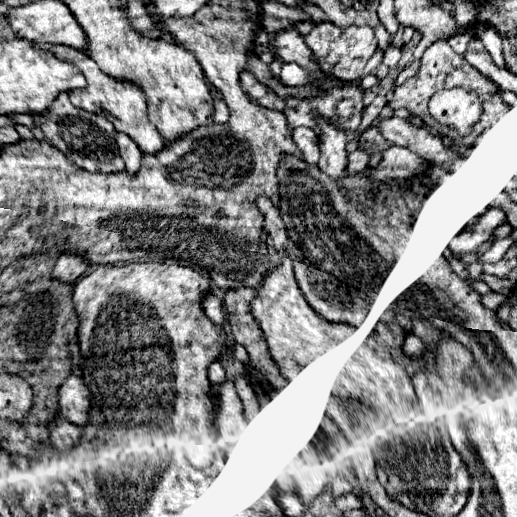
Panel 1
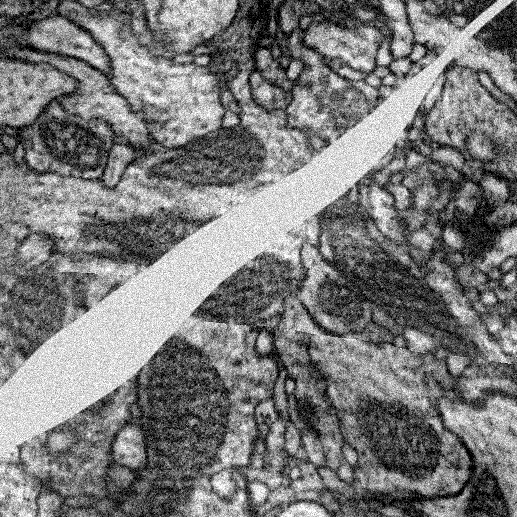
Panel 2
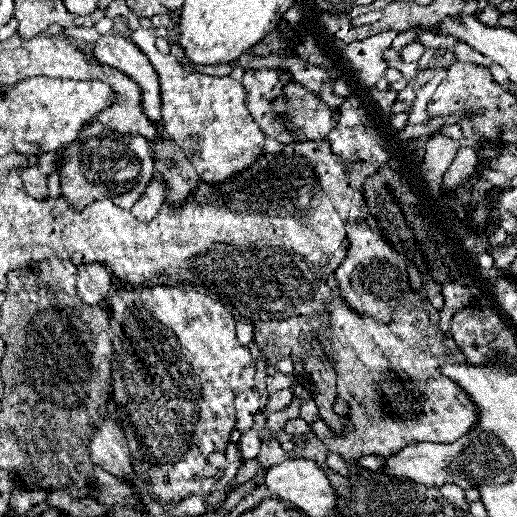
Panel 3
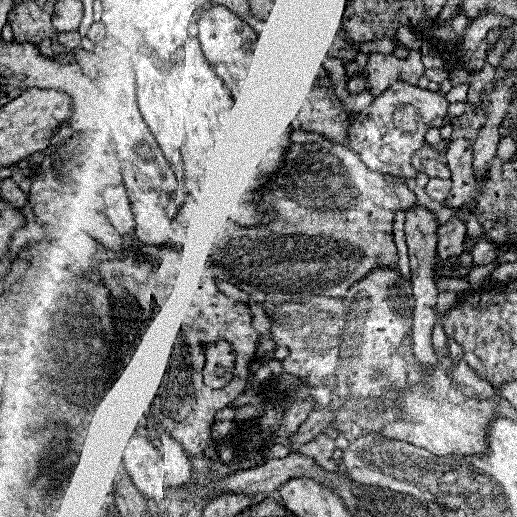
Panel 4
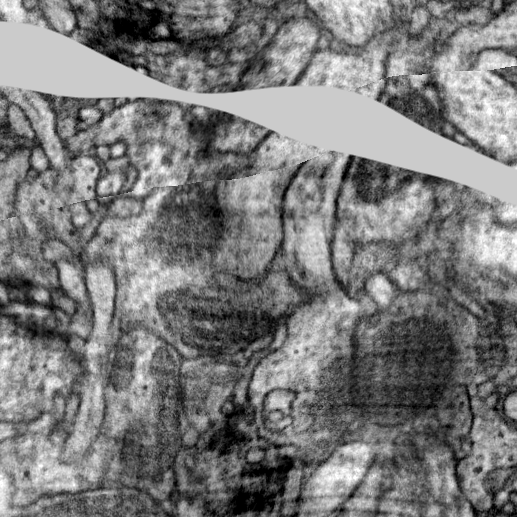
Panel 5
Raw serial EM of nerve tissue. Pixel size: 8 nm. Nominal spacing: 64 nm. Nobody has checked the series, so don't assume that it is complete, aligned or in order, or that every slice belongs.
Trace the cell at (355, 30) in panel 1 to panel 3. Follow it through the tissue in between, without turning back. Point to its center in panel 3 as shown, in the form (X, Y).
(364, 61)

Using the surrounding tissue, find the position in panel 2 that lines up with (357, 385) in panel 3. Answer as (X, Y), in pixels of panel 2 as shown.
(364, 430)

